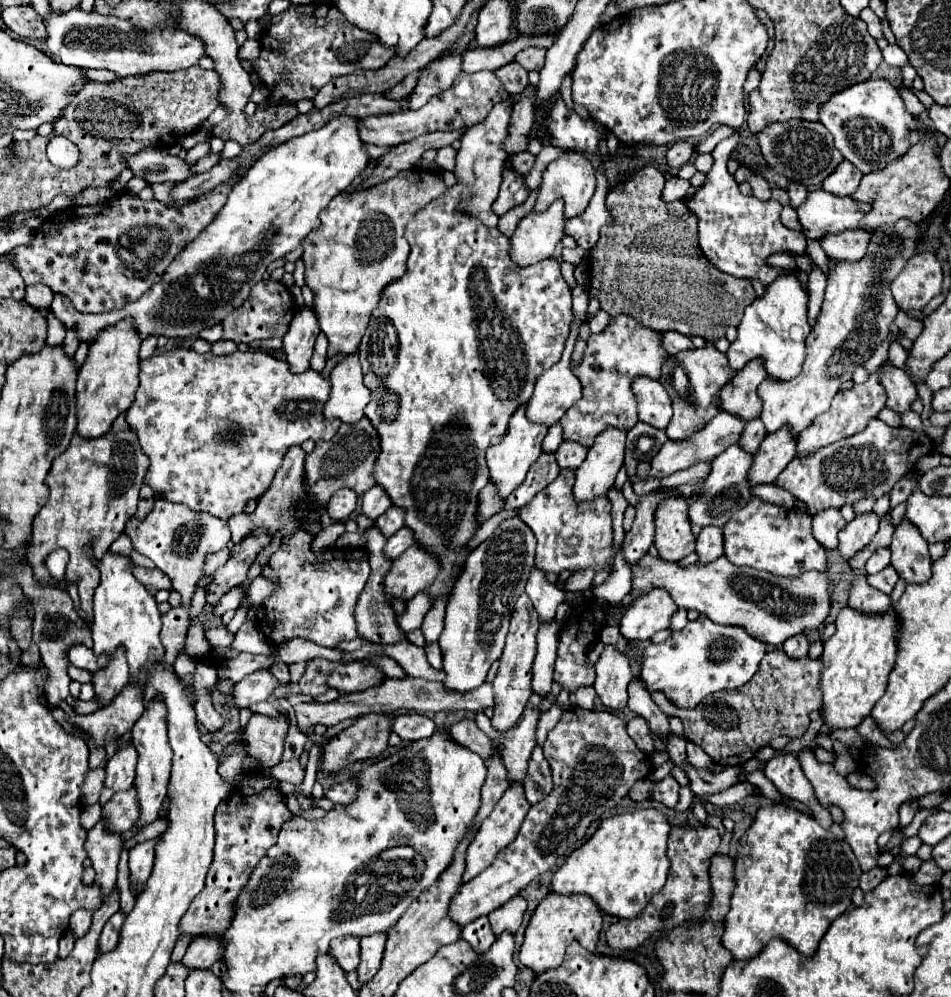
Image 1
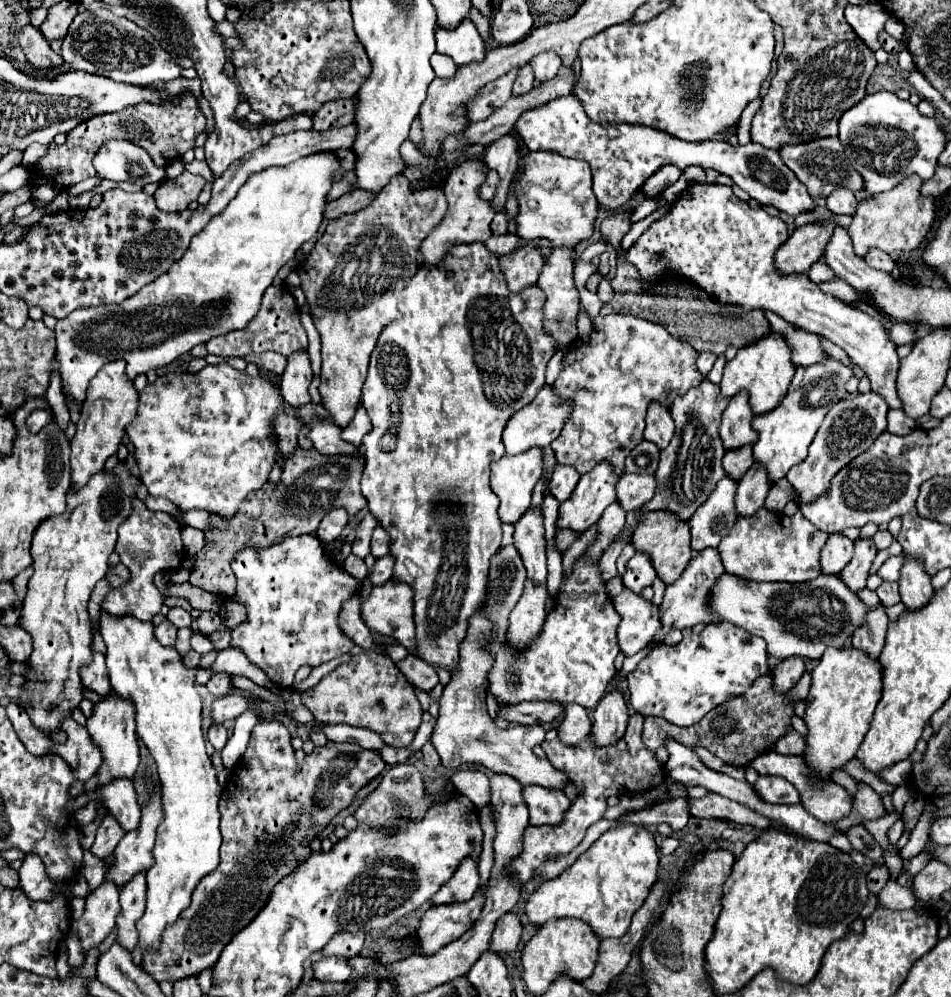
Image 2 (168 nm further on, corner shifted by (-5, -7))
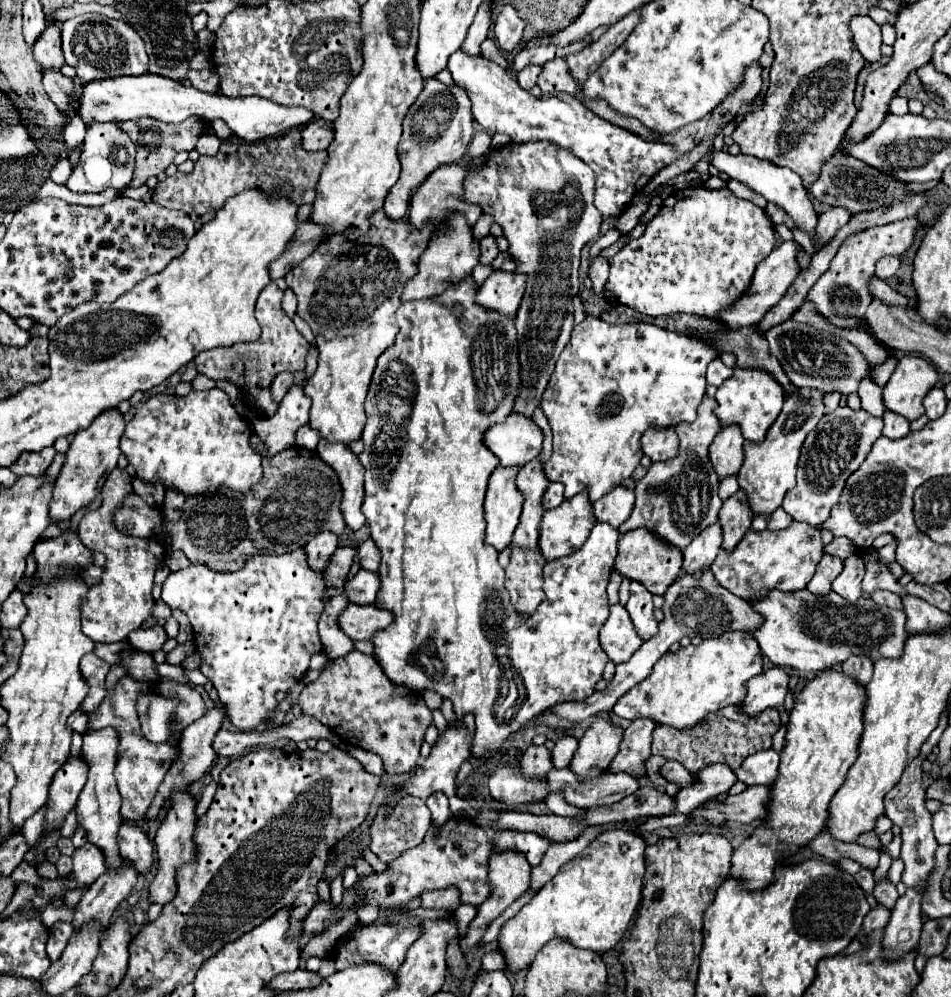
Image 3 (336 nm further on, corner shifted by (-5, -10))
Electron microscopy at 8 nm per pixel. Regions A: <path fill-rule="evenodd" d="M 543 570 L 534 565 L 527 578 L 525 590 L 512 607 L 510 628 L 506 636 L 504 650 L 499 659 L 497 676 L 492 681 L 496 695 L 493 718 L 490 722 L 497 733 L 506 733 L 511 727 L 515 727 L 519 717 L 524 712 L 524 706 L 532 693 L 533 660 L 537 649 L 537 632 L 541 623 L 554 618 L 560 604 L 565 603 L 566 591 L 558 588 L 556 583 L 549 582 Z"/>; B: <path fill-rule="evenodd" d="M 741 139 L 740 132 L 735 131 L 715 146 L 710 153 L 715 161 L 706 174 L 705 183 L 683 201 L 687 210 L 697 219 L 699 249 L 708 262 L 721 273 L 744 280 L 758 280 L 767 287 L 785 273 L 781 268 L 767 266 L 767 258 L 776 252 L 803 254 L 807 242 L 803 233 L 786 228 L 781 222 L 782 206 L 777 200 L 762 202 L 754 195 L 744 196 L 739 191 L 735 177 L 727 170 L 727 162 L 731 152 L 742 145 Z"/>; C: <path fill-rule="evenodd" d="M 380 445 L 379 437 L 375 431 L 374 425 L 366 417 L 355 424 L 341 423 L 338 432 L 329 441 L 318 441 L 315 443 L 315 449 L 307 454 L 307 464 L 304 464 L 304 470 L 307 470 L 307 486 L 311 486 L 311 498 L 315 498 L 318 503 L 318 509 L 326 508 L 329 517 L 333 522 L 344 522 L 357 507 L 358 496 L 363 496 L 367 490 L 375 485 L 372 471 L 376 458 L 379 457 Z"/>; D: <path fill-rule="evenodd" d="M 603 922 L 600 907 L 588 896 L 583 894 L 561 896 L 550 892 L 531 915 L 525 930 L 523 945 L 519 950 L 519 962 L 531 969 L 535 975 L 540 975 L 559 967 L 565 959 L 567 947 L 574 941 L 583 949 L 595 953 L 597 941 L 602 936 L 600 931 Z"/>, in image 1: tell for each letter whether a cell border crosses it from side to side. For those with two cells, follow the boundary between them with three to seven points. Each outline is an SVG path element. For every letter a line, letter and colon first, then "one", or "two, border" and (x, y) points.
A: two, border (523, 591), (530, 599), (540, 623)
B: one
C: two, border (358, 495), (347, 486), (341, 487), (328, 500), (326, 507)
D: one

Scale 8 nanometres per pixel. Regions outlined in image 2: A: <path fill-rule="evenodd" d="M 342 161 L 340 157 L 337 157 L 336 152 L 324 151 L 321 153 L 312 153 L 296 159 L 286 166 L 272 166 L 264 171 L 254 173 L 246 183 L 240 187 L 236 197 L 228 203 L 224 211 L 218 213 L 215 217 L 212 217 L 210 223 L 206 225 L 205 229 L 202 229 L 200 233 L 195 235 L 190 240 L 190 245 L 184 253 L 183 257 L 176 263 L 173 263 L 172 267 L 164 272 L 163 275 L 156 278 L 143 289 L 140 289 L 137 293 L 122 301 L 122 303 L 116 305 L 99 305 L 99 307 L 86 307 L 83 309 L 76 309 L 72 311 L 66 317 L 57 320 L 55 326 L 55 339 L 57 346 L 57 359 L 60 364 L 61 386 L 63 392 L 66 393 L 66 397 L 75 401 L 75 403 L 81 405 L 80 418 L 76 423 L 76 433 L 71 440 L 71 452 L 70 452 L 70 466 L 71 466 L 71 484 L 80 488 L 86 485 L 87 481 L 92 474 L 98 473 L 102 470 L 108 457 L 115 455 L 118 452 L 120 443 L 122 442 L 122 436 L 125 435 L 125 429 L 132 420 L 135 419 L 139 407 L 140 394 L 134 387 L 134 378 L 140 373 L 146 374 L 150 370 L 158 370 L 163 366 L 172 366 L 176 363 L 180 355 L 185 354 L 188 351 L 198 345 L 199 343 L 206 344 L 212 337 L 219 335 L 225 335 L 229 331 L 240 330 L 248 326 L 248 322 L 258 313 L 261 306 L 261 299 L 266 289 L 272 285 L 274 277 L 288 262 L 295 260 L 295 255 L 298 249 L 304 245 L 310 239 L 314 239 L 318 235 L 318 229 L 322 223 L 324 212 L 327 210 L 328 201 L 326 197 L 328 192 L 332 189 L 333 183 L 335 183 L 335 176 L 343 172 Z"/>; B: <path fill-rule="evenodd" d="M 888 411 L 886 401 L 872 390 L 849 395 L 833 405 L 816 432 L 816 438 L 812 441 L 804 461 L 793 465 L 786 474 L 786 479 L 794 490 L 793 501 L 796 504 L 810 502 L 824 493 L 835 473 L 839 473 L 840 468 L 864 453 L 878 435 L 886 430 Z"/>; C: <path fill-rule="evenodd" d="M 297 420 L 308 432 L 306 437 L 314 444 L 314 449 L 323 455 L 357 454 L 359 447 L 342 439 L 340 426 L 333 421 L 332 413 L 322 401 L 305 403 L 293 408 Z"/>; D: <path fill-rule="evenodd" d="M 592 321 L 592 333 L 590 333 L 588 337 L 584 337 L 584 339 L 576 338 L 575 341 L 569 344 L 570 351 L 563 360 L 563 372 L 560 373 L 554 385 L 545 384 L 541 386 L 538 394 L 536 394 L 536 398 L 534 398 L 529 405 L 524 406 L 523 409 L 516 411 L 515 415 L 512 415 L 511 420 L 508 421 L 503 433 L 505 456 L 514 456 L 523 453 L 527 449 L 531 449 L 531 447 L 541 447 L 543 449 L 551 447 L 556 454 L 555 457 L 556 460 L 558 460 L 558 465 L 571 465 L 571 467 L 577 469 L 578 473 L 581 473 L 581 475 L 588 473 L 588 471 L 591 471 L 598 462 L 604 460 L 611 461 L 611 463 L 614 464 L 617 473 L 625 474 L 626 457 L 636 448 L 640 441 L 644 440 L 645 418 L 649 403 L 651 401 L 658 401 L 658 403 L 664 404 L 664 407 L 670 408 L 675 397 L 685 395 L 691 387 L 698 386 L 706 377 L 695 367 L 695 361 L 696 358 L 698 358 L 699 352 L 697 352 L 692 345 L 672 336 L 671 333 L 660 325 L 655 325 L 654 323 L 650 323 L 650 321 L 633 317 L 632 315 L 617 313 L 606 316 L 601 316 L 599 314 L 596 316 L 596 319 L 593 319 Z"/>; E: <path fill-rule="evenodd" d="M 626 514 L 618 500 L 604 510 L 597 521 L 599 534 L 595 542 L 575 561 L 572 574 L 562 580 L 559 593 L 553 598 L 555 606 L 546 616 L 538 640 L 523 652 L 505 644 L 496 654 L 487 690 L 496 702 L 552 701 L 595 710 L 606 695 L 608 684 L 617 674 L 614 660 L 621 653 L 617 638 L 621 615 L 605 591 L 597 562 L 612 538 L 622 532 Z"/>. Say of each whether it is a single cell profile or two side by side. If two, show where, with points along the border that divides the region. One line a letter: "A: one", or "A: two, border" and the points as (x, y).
A: two, border (132, 380), (125, 373), (126, 364), (121, 358), (109, 360), (89, 381), (81, 404)
B: one
C: one
D: two, border (553, 386), (559, 395), (567, 398), (572, 404), (569, 417), (550, 446)
E: one

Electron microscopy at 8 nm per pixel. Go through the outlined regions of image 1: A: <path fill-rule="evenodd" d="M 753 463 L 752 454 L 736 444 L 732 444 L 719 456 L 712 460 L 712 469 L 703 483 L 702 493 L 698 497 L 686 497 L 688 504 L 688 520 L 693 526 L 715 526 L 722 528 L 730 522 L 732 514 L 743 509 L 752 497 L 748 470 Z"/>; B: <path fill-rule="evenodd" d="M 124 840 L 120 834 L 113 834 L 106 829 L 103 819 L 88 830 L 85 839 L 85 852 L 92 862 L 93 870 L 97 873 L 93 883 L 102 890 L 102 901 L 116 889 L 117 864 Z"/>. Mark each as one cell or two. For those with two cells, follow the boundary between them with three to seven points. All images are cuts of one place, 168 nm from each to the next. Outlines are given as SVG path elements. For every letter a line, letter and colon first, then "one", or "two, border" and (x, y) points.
A: one
B: one

